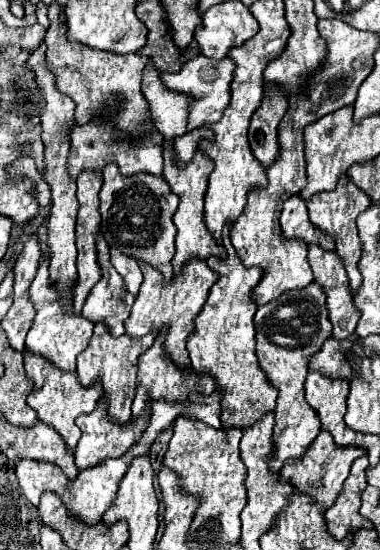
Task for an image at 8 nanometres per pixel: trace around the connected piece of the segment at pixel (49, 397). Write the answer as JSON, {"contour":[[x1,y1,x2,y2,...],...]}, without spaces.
{"contour":[[27,349,23,351,25,357,25,371,27,377,31,377,35,381,35,387,31,391,31,395,27,397,29,405,37,411,37,417,49,425,53,425,63,441,67,443,69,449,75,449,81,431,75,425,75,419,79,413,91,413,97,405,97,399,103,395,103,391,99,391,99,387,83,387,75,375,75,371,55,371,55,367,51,367,51,363,47,363,47,359,43,359,41,355,27,355]]}

